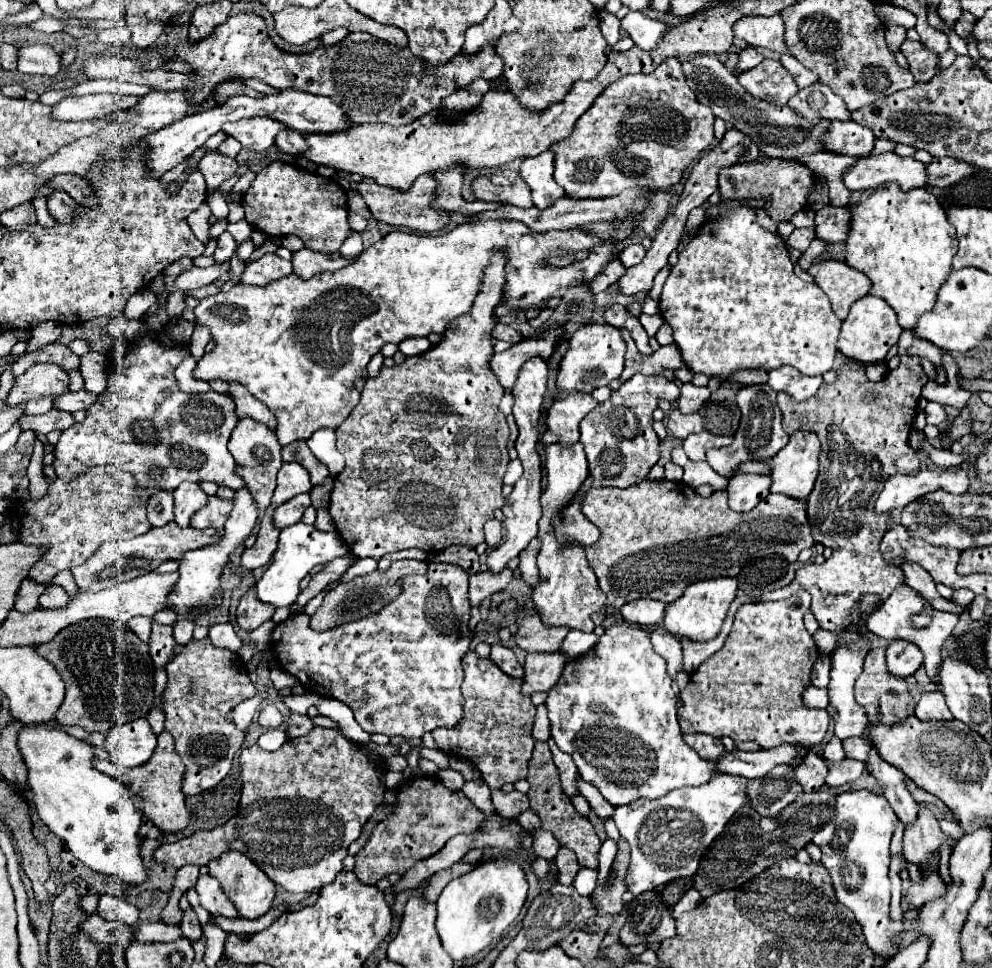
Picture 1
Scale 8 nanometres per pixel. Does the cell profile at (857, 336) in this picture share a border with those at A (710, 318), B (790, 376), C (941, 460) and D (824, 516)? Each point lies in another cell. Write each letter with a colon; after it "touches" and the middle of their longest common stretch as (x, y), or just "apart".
A: touches (838, 336)
B: apart
C: apart
D: touches (858, 360)

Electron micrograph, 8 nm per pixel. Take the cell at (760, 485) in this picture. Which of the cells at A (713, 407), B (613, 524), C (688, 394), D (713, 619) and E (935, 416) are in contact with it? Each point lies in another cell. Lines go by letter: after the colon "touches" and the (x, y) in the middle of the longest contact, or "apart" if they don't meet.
A: apart
B: touches (743, 511)
C: apart
D: apart
E: apart

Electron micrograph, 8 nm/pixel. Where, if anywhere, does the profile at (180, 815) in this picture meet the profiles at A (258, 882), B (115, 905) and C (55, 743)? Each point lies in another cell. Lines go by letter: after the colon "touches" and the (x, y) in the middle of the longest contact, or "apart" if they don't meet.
A: apart
B: apart
C: touches (114, 778)

